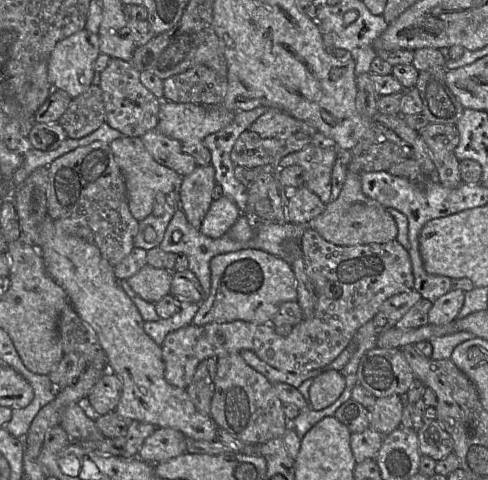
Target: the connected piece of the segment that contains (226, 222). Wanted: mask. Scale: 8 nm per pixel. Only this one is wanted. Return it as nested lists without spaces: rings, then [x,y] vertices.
[[[222,197],[211,203],[200,228],[207,237],[217,239],[226,234],[228,229],[240,217],[240,210],[230,199]]]

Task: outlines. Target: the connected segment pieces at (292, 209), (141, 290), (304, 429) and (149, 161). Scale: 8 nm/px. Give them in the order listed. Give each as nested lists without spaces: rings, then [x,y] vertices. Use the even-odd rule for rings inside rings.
[[[303,186],[294,190],[288,201],[286,221],[292,224],[309,223],[323,213],[326,205],[320,198]]]
[[[145,265],[134,276],[127,279],[139,297],[153,304],[170,294],[171,281],[171,272],[149,265]]]
[[[348,375],[345,378],[345,389],[340,397],[329,407],[322,410],[314,410],[309,408],[307,411],[301,412],[296,418],[289,422],[299,437],[303,437],[317,422],[321,419],[330,416],[332,417],[335,411],[347,400],[351,399],[352,391],[357,382],[356,375]]]
[[[123,136],[113,140],[109,145],[124,177],[129,210],[138,222],[152,214],[158,193],[165,195],[178,193],[183,177],[155,161],[145,148],[141,137]]]

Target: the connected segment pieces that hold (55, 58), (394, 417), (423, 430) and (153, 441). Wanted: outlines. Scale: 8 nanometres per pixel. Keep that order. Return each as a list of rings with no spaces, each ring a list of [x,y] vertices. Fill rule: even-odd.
[[[85,28],[59,41],[48,60],[48,79],[53,88],[67,92],[72,99],[85,92],[93,81],[94,63],[100,54],[99,47],[98,33],[91,33]]]
[[[392,395],[378,398],[369,410],[370,427],[386,436],[401,426],[403,399]]]
[[[426,420],[417,430],[419,450],[422,455],[439,461],[453,453],[453,440],[437,420]]]
[[[156,428],[146,438],[138,452],[138,457],[149,464],[167,461],[187,452],[187,437],[179,430]]]

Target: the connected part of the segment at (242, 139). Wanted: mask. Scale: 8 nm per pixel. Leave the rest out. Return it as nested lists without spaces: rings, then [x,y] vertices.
[[[269,109],[258,117],[236,140],[230,157],[235,166],[246,168],[276,166],[290,153],[300,151],[311,145],[312,137],[318,131],[315,127],[278,110]]]

